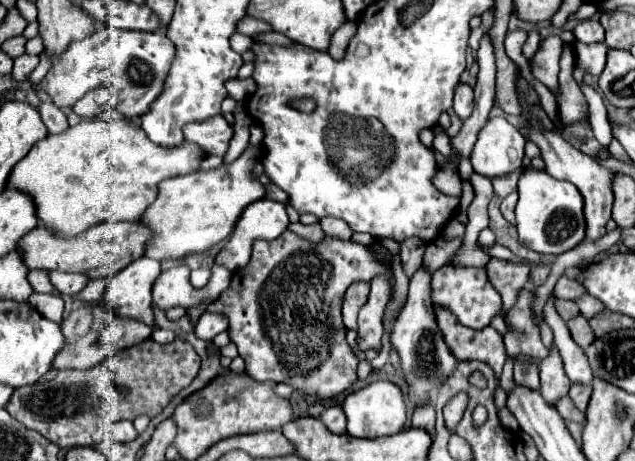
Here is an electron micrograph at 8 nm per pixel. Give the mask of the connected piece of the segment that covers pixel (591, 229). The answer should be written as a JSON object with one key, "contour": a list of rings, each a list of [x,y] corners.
{"contour":[[[527,108],[523,110],[527,126],[521,126],[521,134],[525,134],[525,138],[529,142],[535,142],[541,150],[541,158],[545,162],[545,172],[551,174],[557,180],[567,180],[571,184],[577,186],[577,190],[583,196],[585,202],[585,222],[587,222],[587,230],[585,230],[585,240],[599,240],[601,236],[605,236],[605,224],[611,218],[611,204],[613,204],[613,192],[611,192],[611,170],[607,170],[605,166],[601,166],[595,158],[583,154],[581,150],[577,150],[575,146],[571,146],[563,136],[547,130],[543,126],[543,122],[533,116]]]}

